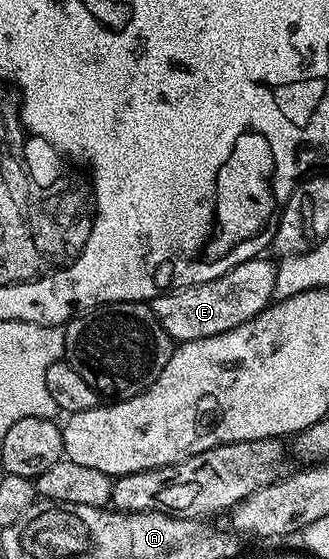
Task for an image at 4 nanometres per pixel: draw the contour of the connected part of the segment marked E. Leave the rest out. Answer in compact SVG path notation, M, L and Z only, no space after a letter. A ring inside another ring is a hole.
M251 256L215 280L171 290L152 299L153 314L161 327L173 337L174 343L219 336L219 332L227 332L249 322L274 301L276 276L277 268L272 261L269 263L265 258Z

